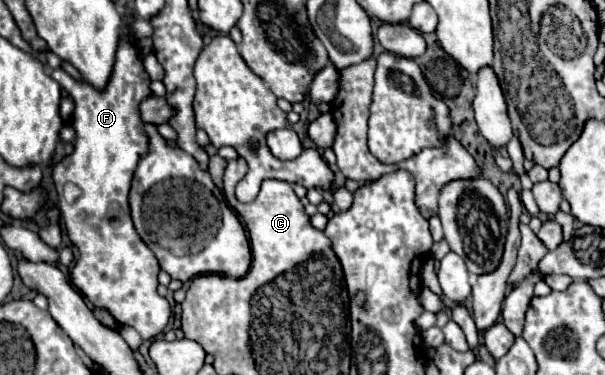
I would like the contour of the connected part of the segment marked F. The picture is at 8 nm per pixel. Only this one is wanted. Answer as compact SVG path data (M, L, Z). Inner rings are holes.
M124 28L124 36L120 40L118 52L116 52L114 72L112 72L110 82L108 82L104 92L94 90L86 82L76 82L62 68L52 70L50 76L70 94L70 98L76 104L74 116L72 116L72 126L76 130L74 152L70 156L66 156L60 164L54 166L54 184L56 184L56 190L58 190L58 206L62 210L62 218L64 218L68 236L78 246L78 252L80 252L80 258L76 260L76 264L70 272L70 278L72 278L74 286L96 308L108 310L118 324L132 326L144 340L156 338L168 326L168 322L172 318L172 308L170 308L168 300L156 292L160 264L158 264L156 256L152 254L152 250L140 240L140 236L138 236L138 232L132 224L130 204L128 204L128 194L130 194L130 184L132 184L134 170L136 170L142 154L146 154L146 150L148 150L148 138L144 136L144 130L142 130L144 124L142 124L140 114L138 114L138 104L150 94L150 88L148 88L150 78L144 72L144 66L138 58L138 52L136 52L136 44L128 36L126 28ZM66 182L74 182L82 190L82 196L78 200L74 200L72 204L68 204L62 198L62 188L64 188Z

